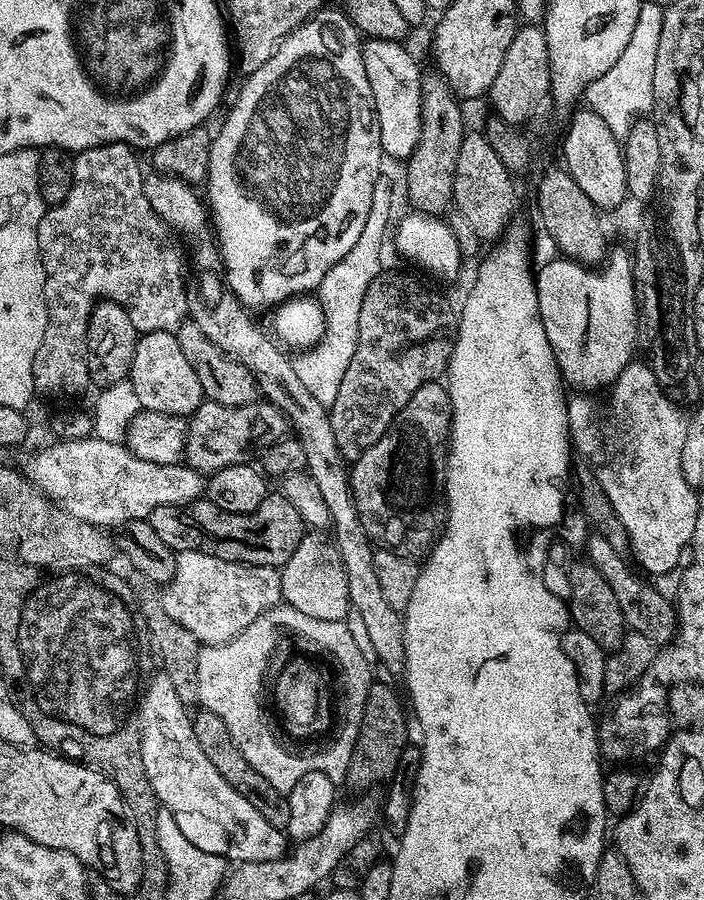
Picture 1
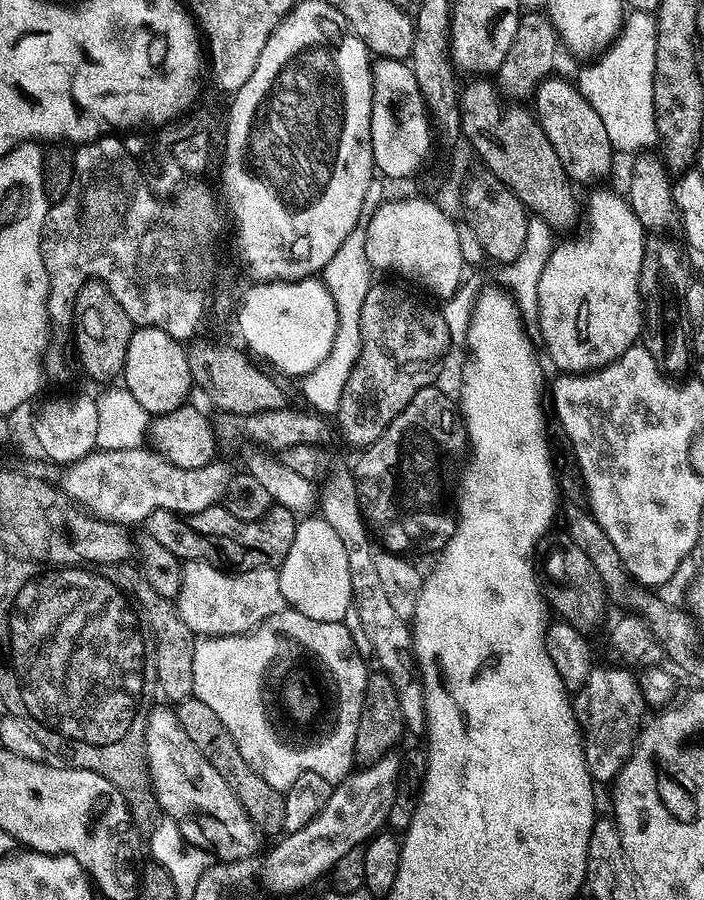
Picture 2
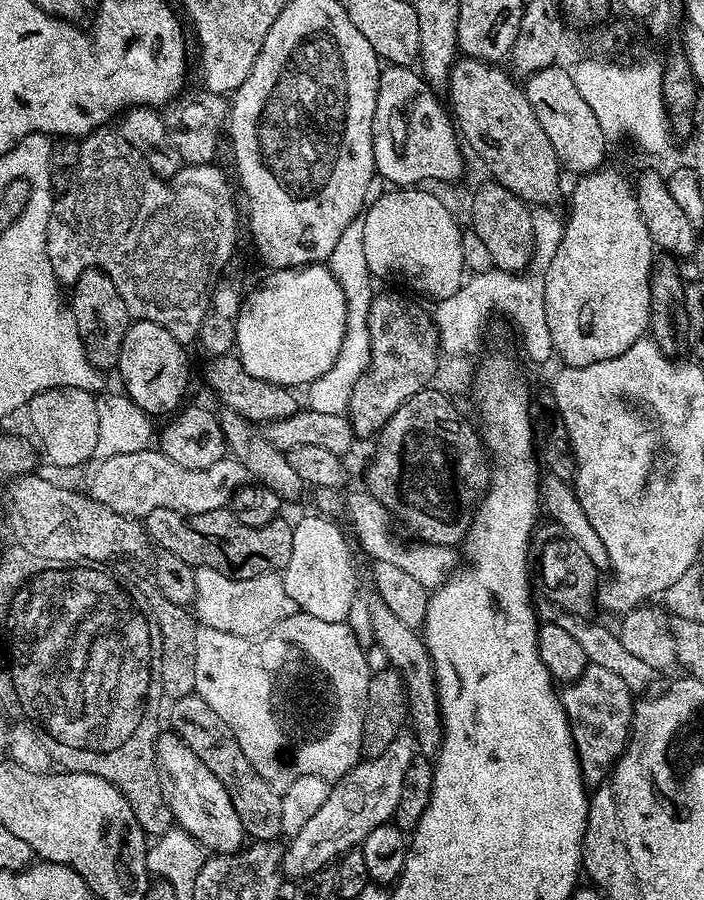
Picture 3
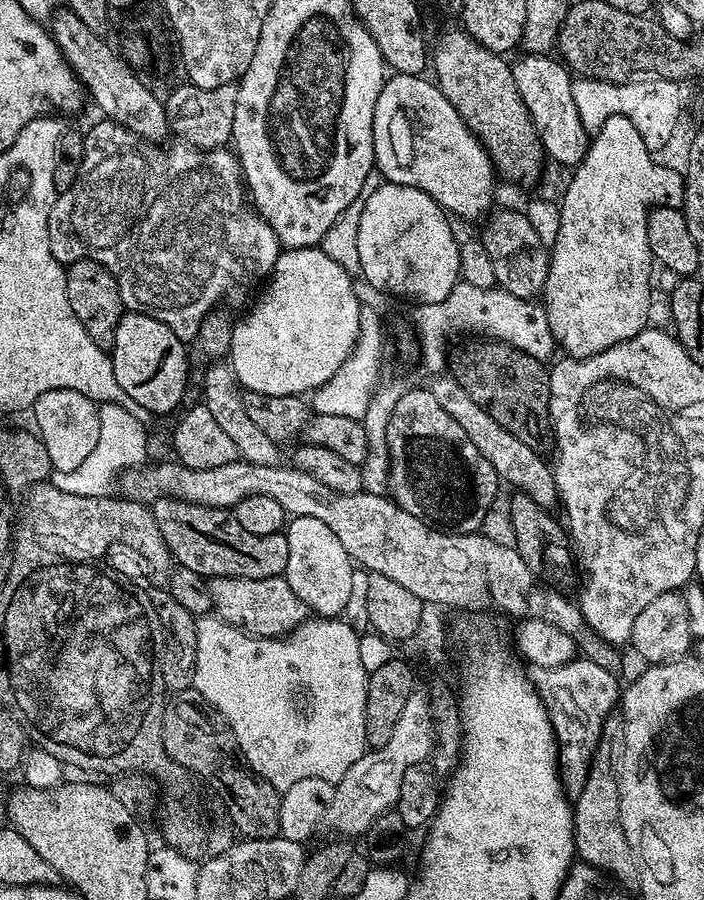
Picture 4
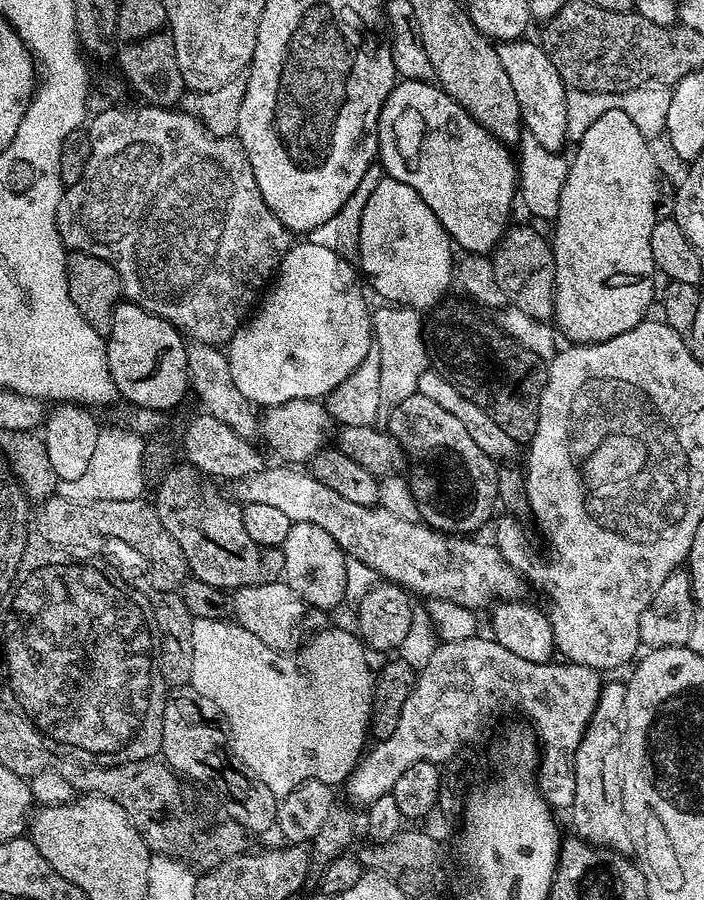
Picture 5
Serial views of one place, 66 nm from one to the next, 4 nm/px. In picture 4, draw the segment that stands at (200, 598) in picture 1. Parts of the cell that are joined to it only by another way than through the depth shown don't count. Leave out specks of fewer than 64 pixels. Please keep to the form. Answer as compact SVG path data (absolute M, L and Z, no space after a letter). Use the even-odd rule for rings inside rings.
M217 576L208 585L212 595L212 606L215 615L233 628L241 628L250 636L279 638L287 636L299 624L309 619L310 611L294 594L284 576L274 578L234 578L233 576Z

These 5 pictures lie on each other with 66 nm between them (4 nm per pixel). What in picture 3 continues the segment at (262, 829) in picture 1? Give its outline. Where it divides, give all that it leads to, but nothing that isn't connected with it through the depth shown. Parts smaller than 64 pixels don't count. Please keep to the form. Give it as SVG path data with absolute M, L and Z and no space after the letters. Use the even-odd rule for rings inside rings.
M164 730L159 733L156 763L160 766L164 798L172 811L173 821L201 849L212 854L227 854L245 847L246 833L238 818L238 810L234 810L234 802L230 802L230 794L226 794L222 782L206 770L206 762L202 762L202 758L198 758L198 754L194 754L194 750L190 750L190 746L186 746L175 732Z

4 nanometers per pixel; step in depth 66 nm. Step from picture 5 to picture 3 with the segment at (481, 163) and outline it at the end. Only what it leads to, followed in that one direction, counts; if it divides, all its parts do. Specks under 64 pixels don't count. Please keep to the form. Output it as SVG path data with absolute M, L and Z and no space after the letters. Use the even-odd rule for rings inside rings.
M388 66L380 73L380 85L378 86L378 102L374 110L374 126L372 127L372 145L374 146L374 162L376 163L376 172L389 185L392 186L420 186L423 180L456 180L464 172L464 156L460 153L462 149L462 140L458 135L458 129L454 123L453 117L450 115L449 109L440 105L440 98L437 93L429 88L424 77L420 75L419 71L413 70L408 66Z

